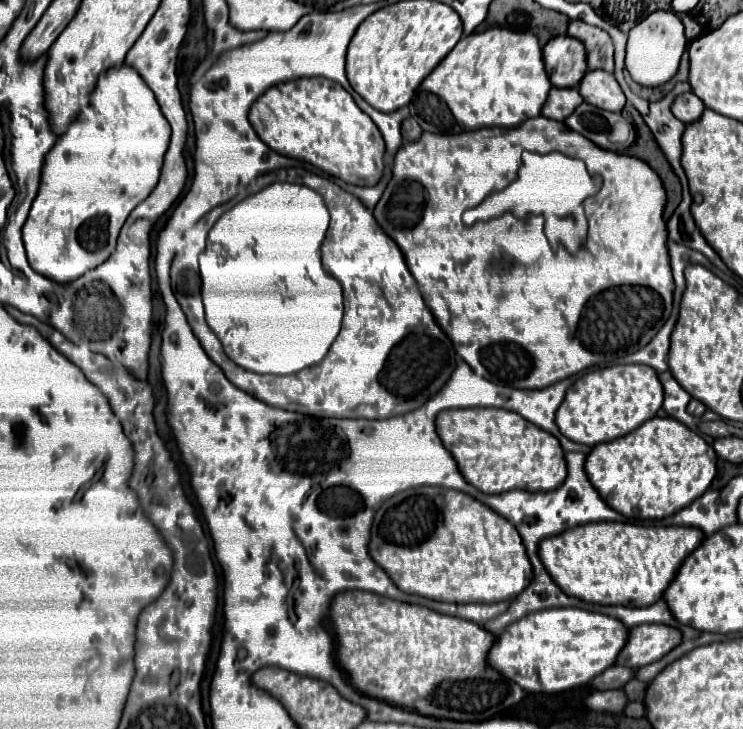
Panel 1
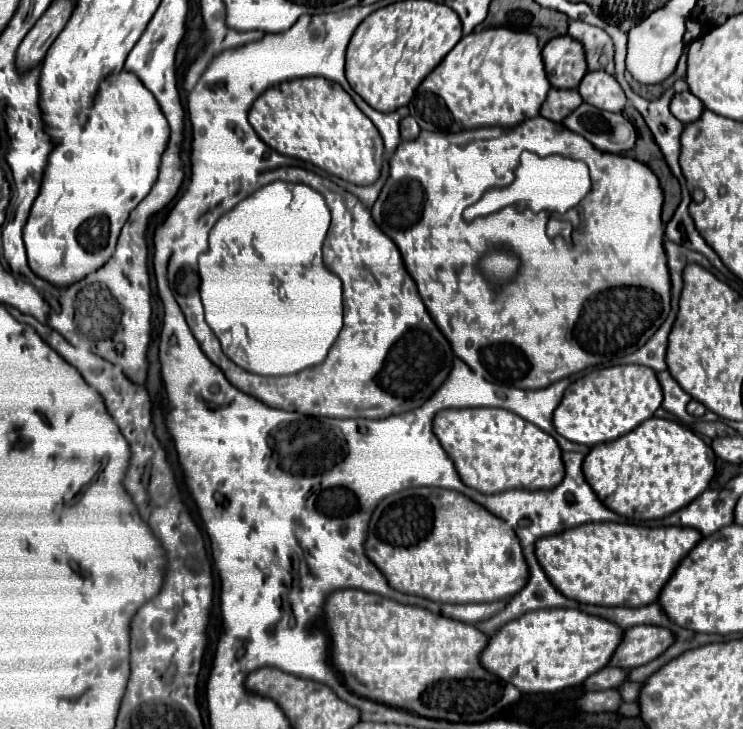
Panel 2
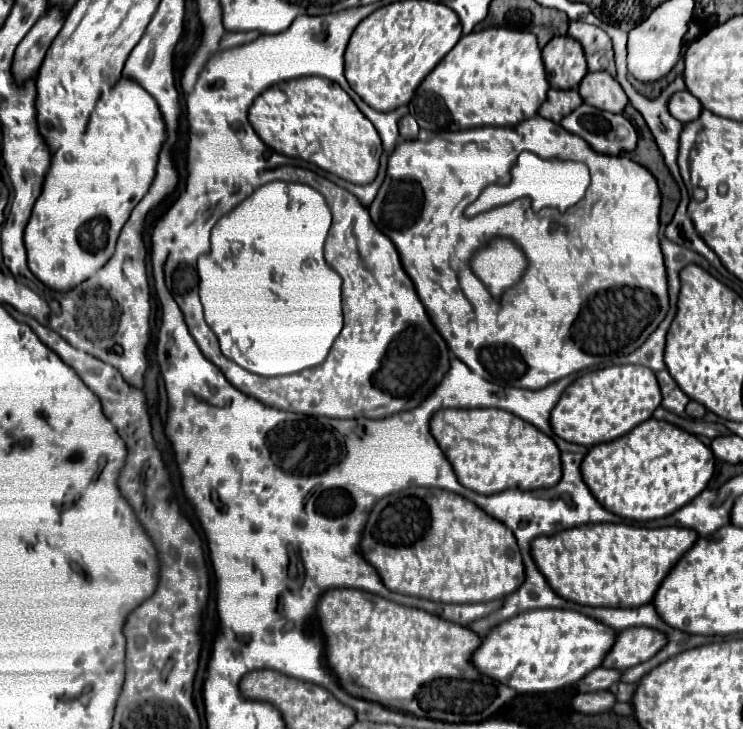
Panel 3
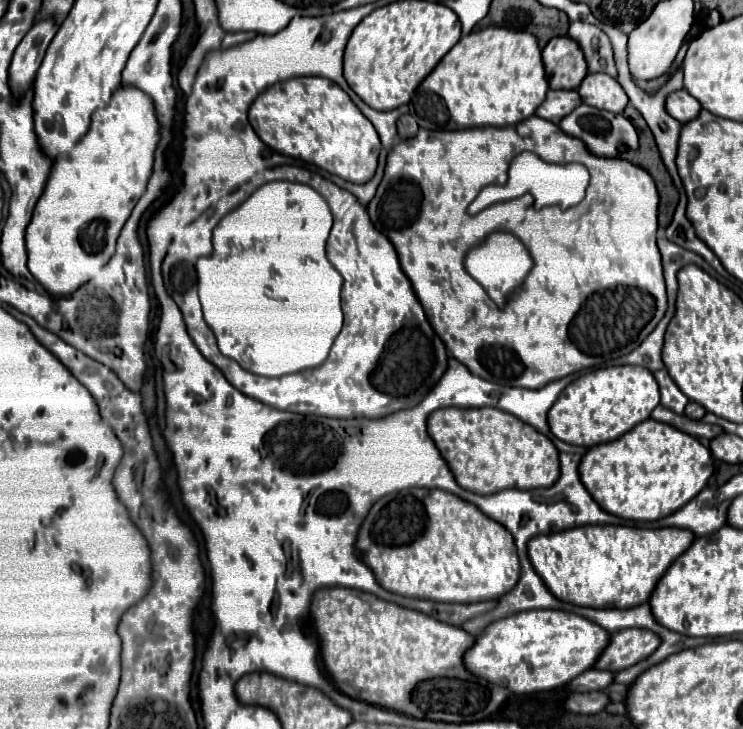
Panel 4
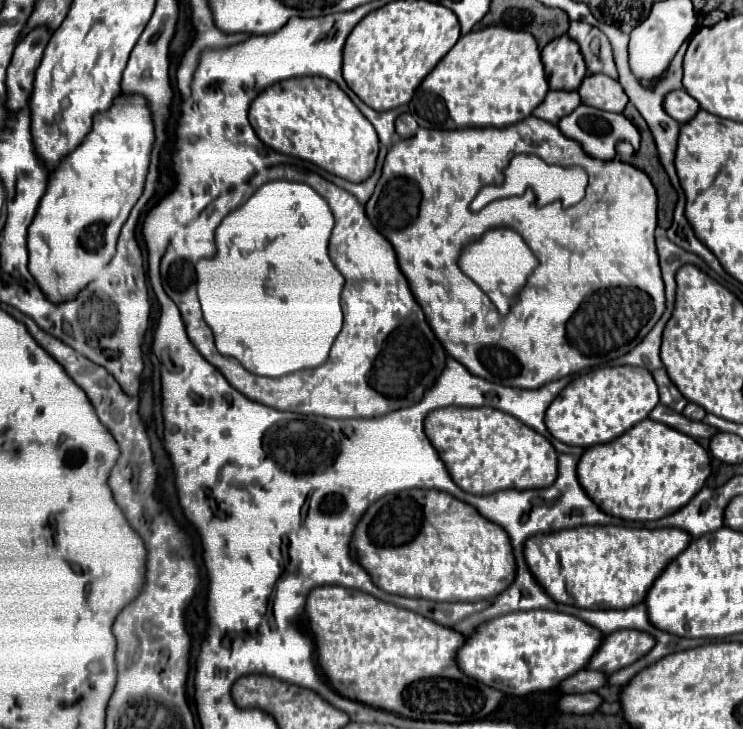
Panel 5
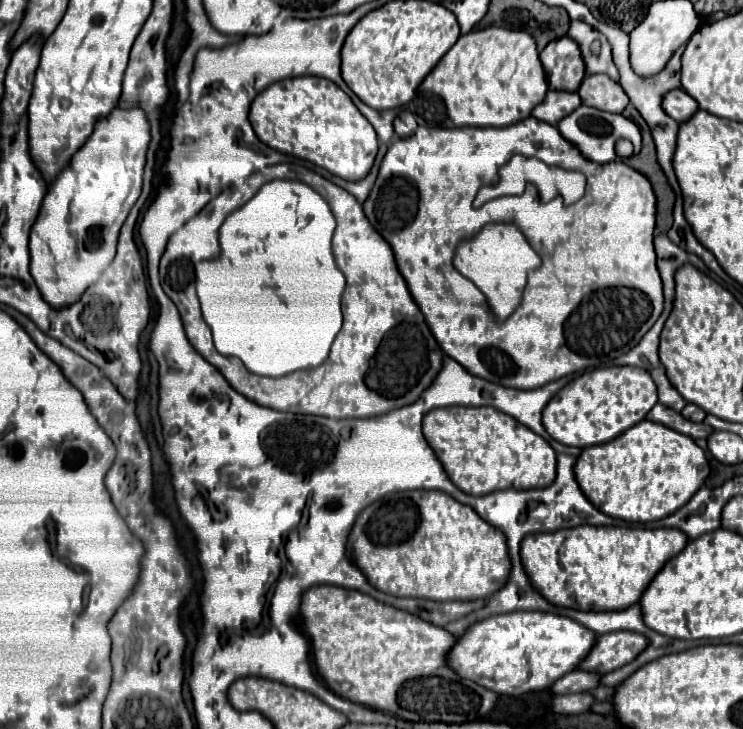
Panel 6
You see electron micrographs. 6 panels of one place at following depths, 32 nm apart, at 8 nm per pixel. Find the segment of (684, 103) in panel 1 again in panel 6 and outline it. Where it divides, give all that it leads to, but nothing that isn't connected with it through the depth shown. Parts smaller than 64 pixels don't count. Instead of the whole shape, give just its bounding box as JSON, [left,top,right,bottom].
[662,88,698,122]

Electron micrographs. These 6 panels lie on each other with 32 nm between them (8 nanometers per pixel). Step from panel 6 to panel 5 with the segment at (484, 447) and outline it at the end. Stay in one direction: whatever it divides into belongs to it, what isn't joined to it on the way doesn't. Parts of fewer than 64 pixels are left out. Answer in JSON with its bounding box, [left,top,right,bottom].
[424,406,558,494]

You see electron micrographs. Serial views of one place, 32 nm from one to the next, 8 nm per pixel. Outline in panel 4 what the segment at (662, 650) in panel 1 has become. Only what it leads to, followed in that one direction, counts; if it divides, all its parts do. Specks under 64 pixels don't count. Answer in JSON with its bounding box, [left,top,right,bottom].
[594,628,660,672]

